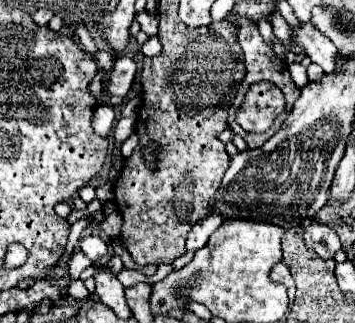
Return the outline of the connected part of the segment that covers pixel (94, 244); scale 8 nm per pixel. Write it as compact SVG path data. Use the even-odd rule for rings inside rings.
M88 235L88 237L84 237L84 239L80 241L80 249L82 249L82 253L84 253L88 259L100 259L100 257L104 257L104 255L108 253L106 241L104 241L102 237L98 237L98 235Z

